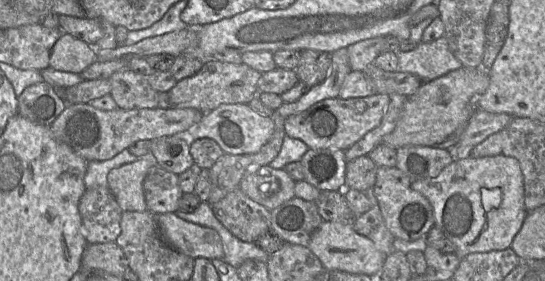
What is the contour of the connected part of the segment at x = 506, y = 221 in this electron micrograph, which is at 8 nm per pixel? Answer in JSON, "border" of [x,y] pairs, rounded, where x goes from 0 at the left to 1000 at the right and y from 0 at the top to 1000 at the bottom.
{"border":[[[908,552],[881,562],[870,562],[861,555],[855,562],[839,566],[820,587],[798,633],[758,644],[756,669],[785,708],[796,751],[798,804],[807,815],[817,833],[817,840],[833,868],[835,904],[844,922],[848,922],[859,904],[872,897],[897,897],[934,883],[945,836],[958,808],[958,797],[967,762],[967,747],[961,722],[961,641],[954,598],[954,580],[947,562],[936,555]]]}

